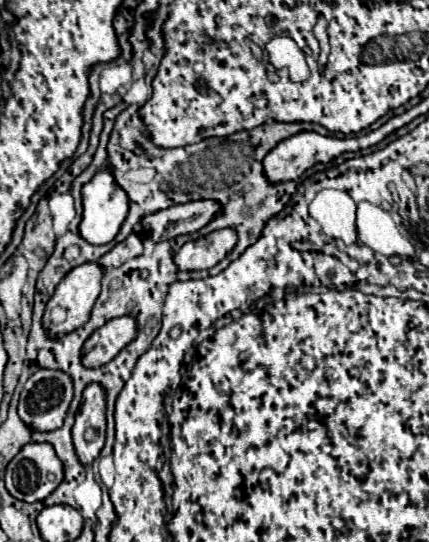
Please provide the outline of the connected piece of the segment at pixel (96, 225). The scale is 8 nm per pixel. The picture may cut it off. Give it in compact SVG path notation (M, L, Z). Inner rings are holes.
M101 170L81 188L81 196L83 196L83 220L79 224L79 234L93 246L111 242L117 236L129 212L127 194L113 182L113 174L109 170Z

